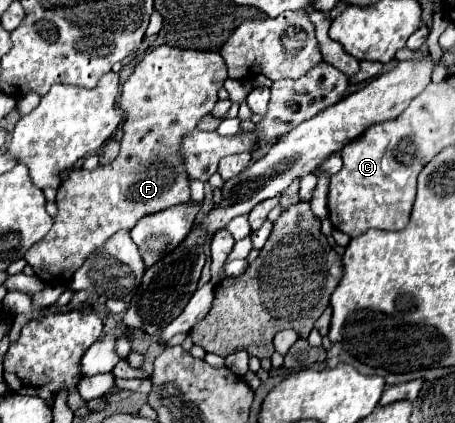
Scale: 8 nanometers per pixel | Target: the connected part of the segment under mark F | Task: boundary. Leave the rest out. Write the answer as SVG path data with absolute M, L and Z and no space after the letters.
M160 45L146 53L122 85L118 99L118 109L126 113L118 157L94 171L70 171L56 195L58 215L52 229L24 255L44 285L68 285L90 253L98 251L114 233L132 231L146 213L190 201L190 177L186 177L180 151L182 139L196 131L200 119L212 111L226 77L226 63L218 51Z

